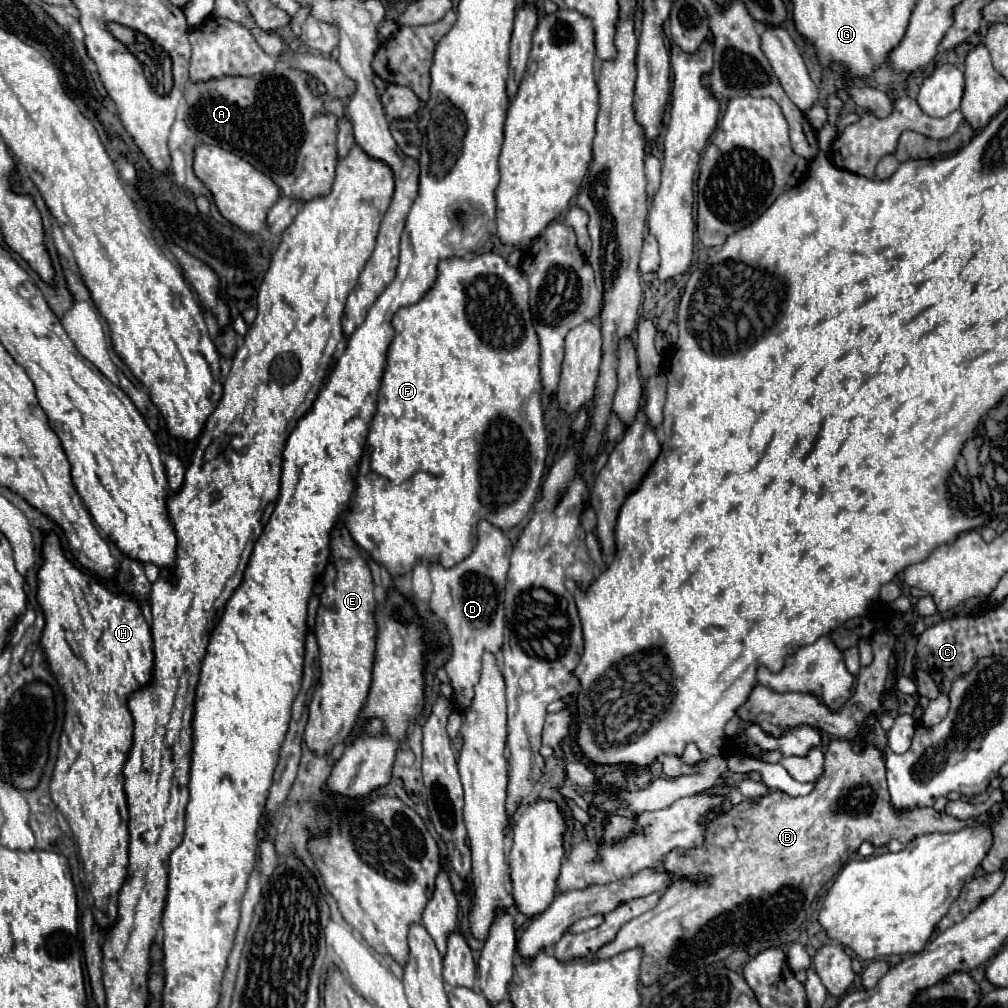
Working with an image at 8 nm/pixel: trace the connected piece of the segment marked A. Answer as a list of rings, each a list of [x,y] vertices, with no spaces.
[[[278,64],[268,74],[254,74],[252,78],[218,78],[212,82],[194,82],[188,84],[184,94],[184,120],[200,142],[220,146],[244,158],[246,162],[268,174],[280,186],[284,196],[308,202],[308,198],[318,198],[330,192],[334,168],[338,162],[336,116],[324,110],[324,102],[320,96],[312,94],[312,80],[314,76],[310,72]]]

